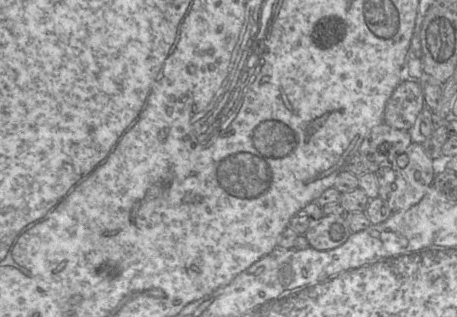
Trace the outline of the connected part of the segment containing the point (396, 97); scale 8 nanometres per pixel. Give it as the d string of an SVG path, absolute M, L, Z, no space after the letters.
M401 81L386 103L383 122L399 130L411 131L424 107L422 81Z

